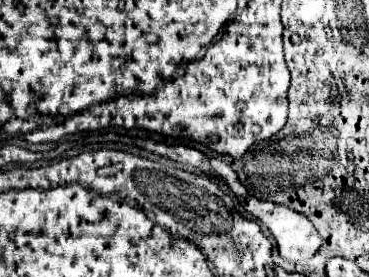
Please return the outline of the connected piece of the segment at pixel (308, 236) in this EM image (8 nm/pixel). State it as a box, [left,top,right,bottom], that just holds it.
[217,163,321,261]

